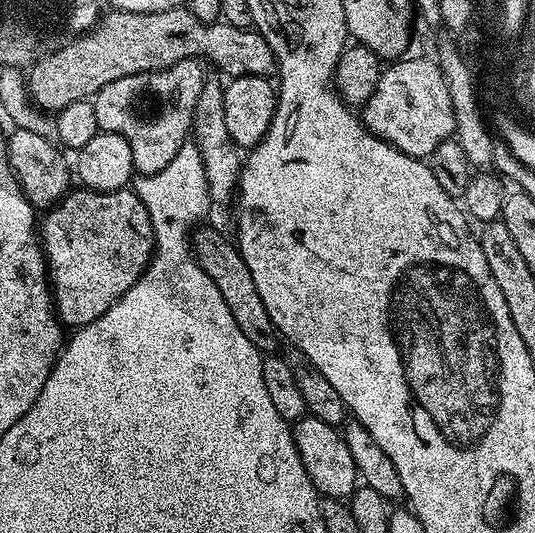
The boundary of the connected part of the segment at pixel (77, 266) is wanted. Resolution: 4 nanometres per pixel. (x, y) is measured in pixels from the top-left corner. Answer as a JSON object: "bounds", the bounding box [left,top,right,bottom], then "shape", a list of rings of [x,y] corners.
{"bounds":[39,190,154,326],"shape":[[[133,190],[119,192],[70,191],[59,203],[44,213],[39,224],[39,234],[48,245],[51,261],[50,282],[53,306],[62,325],[84,326],[103,315],[104,312],[144,274],[153,256],[154,242],[151,218],[147,207]]]}

